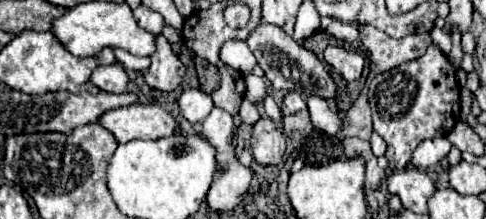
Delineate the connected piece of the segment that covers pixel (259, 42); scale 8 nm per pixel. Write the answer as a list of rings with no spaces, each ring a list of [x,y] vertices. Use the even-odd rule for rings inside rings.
[[[260,22],[248,38],[246,38],[248,48],[256,56],[258,66],[264,70],[266,78],[272,82],[274,90],[296,90],[304,94],[314,94],[326,100],[332,100],[336,96],[336,84],[332,76],[328,74],[328,68],[324,62],[320,62],[310,50],[306,50],[302,44],[294,42],[282,28],[270,26],[268,22]]]

